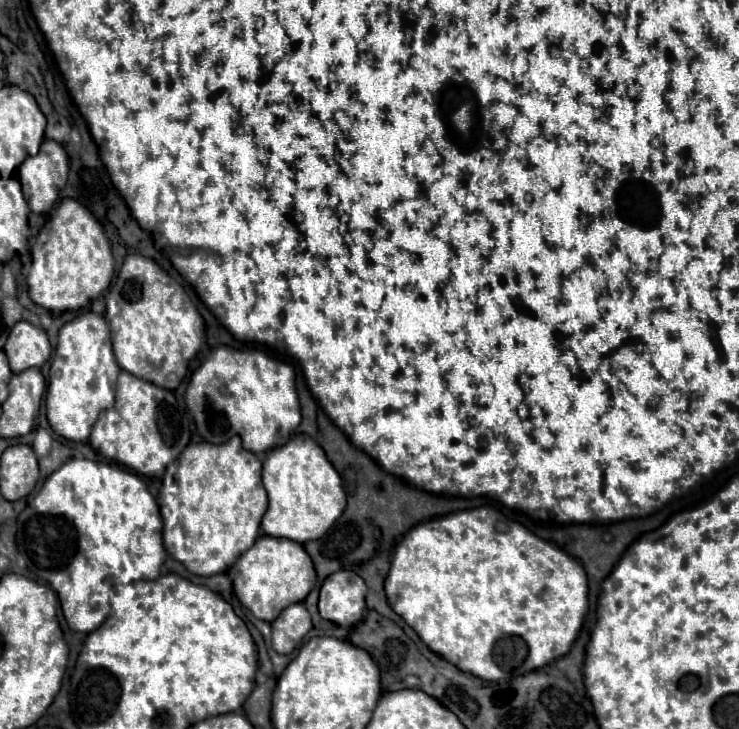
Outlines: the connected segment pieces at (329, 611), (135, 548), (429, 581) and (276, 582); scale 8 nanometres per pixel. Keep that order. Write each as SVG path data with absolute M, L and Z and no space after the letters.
M356 572L330 574L320 588L320 616L342 628L352 628L364 616L366 584Z
M72 458L46 478L32 504L18 518L16 542L26 558L28 570L56 590L64 618L76 632L92 632L110 616L108 596L112 586L156 580L166 558L160 510L143 478L126 472L118 464L92 462L86 458Z
M482 506L482 508L458 511L456 514L448 514L442 518L436 518L436 520L416 524L402 538L402 542L398 544L398 548L394 552L392 566L390 566L386 577L386 597L392 610L398 616L402 616L408 626L412 626L416 630L416 634L422 638L422 642L432 652L440 654L450 664L458 666L462 672L474 674L482 680L504 680L504 678L514 678L514 676L522 676L526 672L538 670L538 668L554 662L556 658L562 658L564 654L568 654L570 646L574 644L574 640L582 628L582 620L584 620L584 614L588 608L588 580L586 580L586 572L578 564L578 560L574 560L572 556L562 552L562 548L532 534L522 524L508 520L498 510L494 510L490 506Z
M260 536L254 546L246 550L238 558L238 562L228 570L228 576L234 582L234 594L238 596L238 600L258 620L266 622L272 622L286 606L304 602L316 582L314 564L302 544L272 536Z

